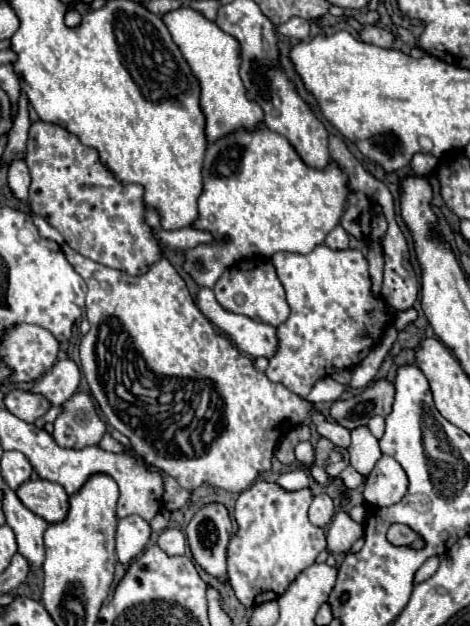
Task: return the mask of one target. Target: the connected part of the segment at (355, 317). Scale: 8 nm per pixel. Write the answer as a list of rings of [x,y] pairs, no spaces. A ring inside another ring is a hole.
[[[318,245],[308,255],[296,255],[296,253],[274,253],[270,257],[276,275],[286,291],[286,301],[290,305],[290,317],[276,329],[280,339],[280,349],[274,359],[276,371],[270,371],[270,365],[266,369],[266,377],[270,381],[282,383],[292,393],[306,397],[312,389],[312,385],[330,375],[332,371],[344,371],[356,363],[360,363],[374,345],[382,339],[382,327],[392,323],[390,315],[386,313],[384,299],[374,299],[370,291],[370,275],[368,275],[368,263],[364,255],[358,249],[344,249],[334,251],[326,245]]]

